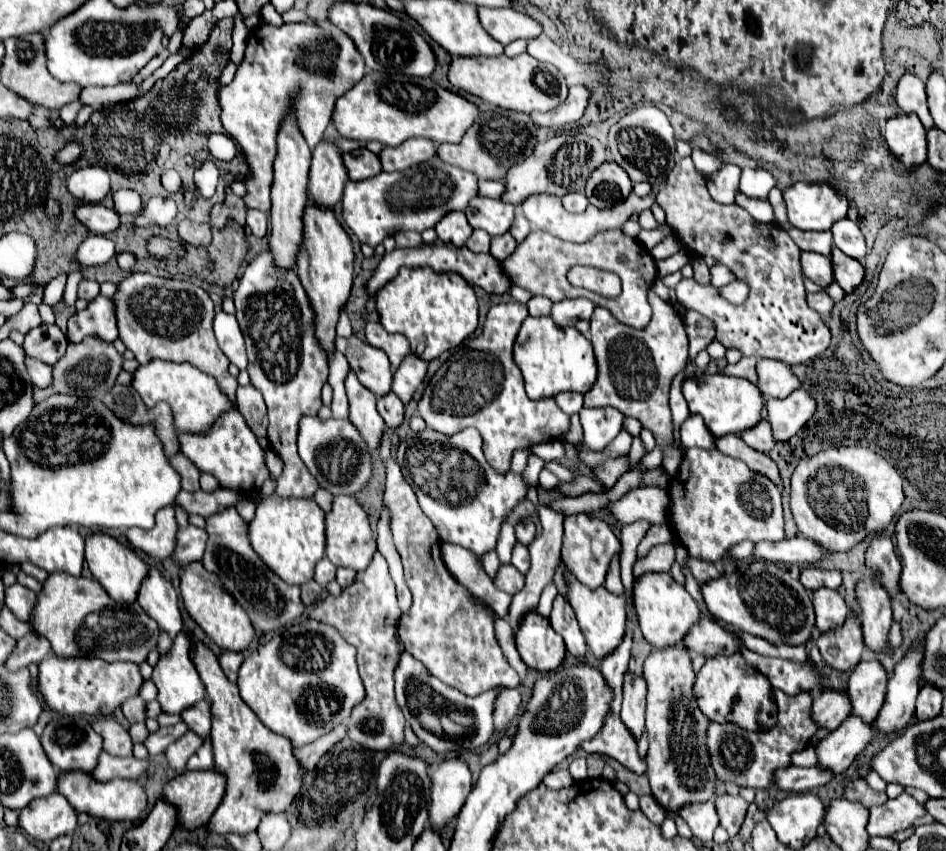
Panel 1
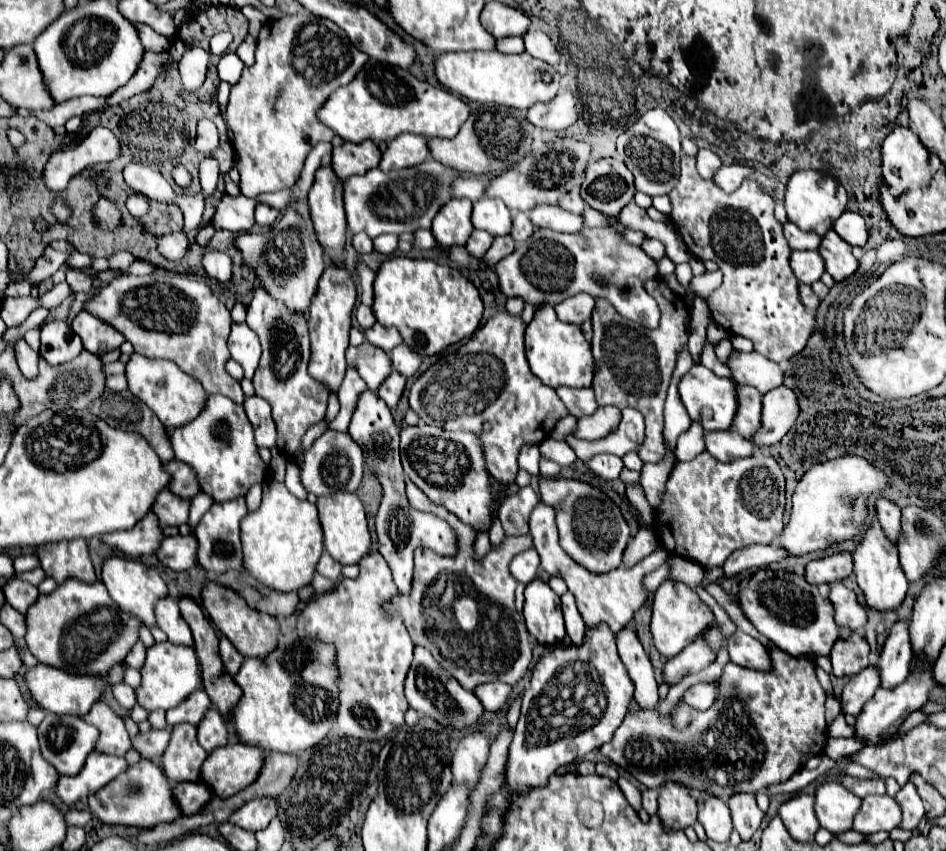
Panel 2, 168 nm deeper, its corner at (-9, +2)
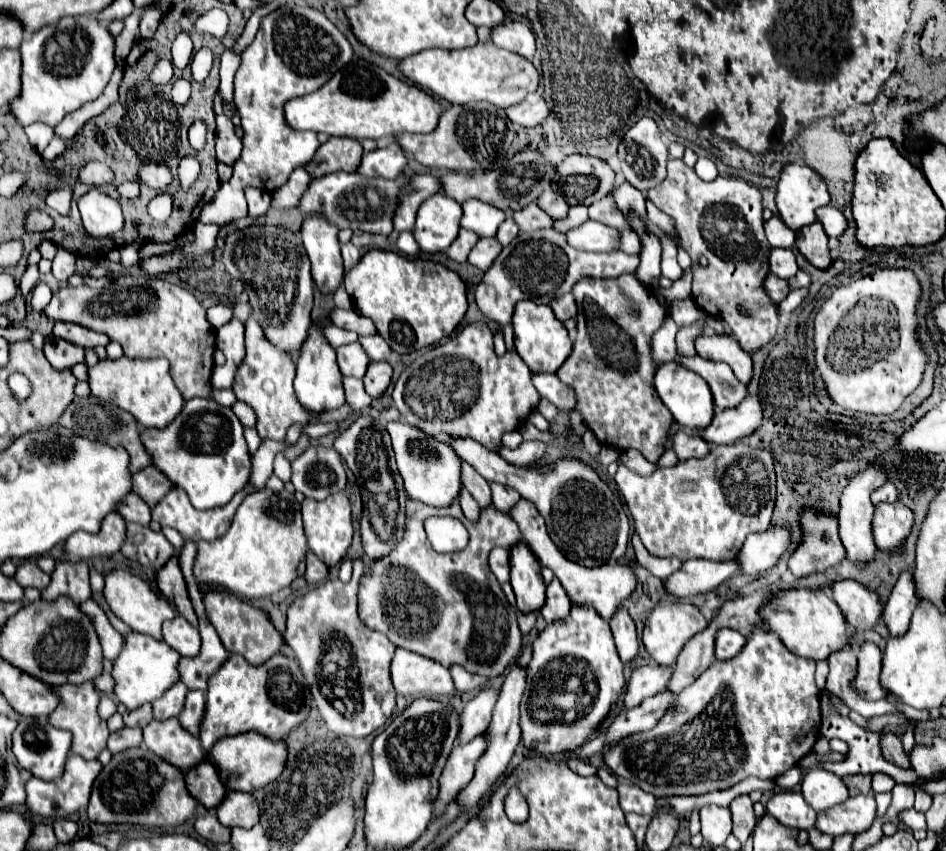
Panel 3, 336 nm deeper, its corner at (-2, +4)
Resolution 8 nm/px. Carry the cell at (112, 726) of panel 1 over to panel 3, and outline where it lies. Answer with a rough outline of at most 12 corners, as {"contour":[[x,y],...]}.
{"contour":[[92,682],[50,686],[48,724],[72,734],[70,752],[94,760],[110,736]]}

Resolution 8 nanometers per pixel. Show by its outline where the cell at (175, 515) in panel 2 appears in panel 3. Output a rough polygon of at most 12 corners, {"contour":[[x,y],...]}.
{"contour":[[126,494],[116,506],[124,522],[148,526],[150,508],[136,494]]}

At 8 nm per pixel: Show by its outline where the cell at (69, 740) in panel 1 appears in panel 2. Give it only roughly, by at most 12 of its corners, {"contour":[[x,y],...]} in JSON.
{"contour":[[47,712],[43,758],[63,776],[83,770],[99,730],[79,716]]}

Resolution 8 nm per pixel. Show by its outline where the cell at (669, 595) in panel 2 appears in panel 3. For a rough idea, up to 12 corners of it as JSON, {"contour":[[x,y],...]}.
{"contour":[[658,604],[642,644],[672,666],[684,644],[708,626],[692,604]]}

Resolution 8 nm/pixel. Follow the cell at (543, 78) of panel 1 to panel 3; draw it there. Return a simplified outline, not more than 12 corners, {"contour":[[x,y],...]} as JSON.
{"contour":[[478,42],[400,60],[450,104],[520,104],[538,88],[526,58]]}

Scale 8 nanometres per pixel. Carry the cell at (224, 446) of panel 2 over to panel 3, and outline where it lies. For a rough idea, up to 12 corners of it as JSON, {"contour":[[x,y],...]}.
{"contour":[[192,398],[140,442],[196,510],[250,478],[242,424]]}

